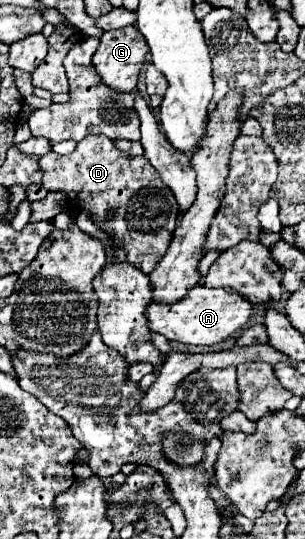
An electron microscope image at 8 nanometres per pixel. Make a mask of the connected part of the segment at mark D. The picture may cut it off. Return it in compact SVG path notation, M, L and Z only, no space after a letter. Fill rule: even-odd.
M89 135L83 141L77 143L75 151L69 155L57 155L47 153L41 157L41 169L45 169L43 175L43 187L47 191L61 191L67 195L69 207L75 211L85 211L91 215L93 223L105 231L115 245L119 245L117 259L135 265L145 275L149 275L161 257L165 255L165 249L169 247L169 241L173 237L175 219L177 219L177 201L171 193L171 189L161 181L159 173L151 167L151 163L145 157L129 157L115 149L113 141L105 135Z

